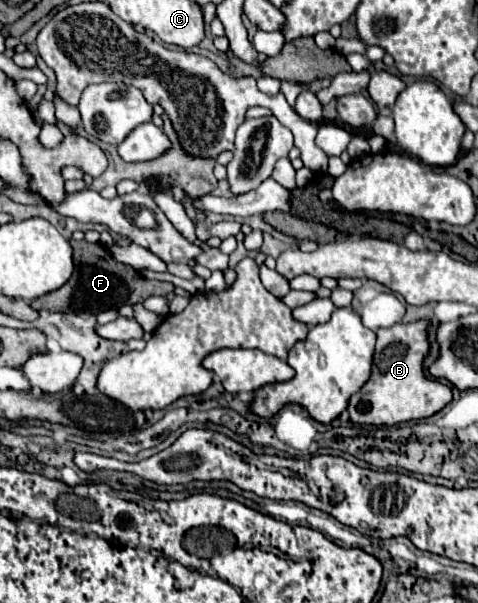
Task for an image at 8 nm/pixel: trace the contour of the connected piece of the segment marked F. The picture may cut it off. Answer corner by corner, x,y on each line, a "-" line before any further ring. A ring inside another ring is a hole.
71,239
71,247
73,247
73,261
75,261
75,271
69,279
69,283
65,283
65,287
51,291
49,295
37,297
31,301
31,305
41,311
43,307
47,307
49,311
63,311
63,313
79,313
79,311
87,311
87,313
101,313
105,309
119,309
123,303
127,305
135,305
137,301
147,299
149,295
169,295
173,293
173,285
165,283
165,281
151,281
141,277
133,267
123,265
119,261
113,259
113,255
103,247
103,245
91,245
87,241
75,241

